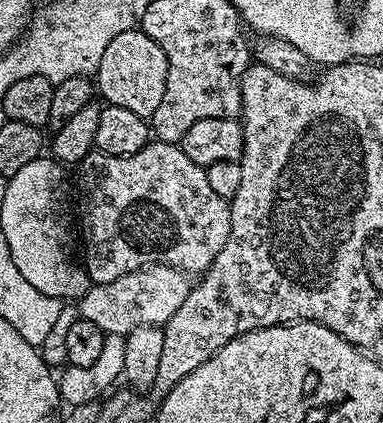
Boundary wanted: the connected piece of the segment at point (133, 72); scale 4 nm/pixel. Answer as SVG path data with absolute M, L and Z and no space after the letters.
M134 29L119 33L103 52L95 87L106 104L119 105L119 109L128 109L130 113L139 113L146 121L152 120L159 101L163 101L163 92L167 90L167 57L145 31Z

